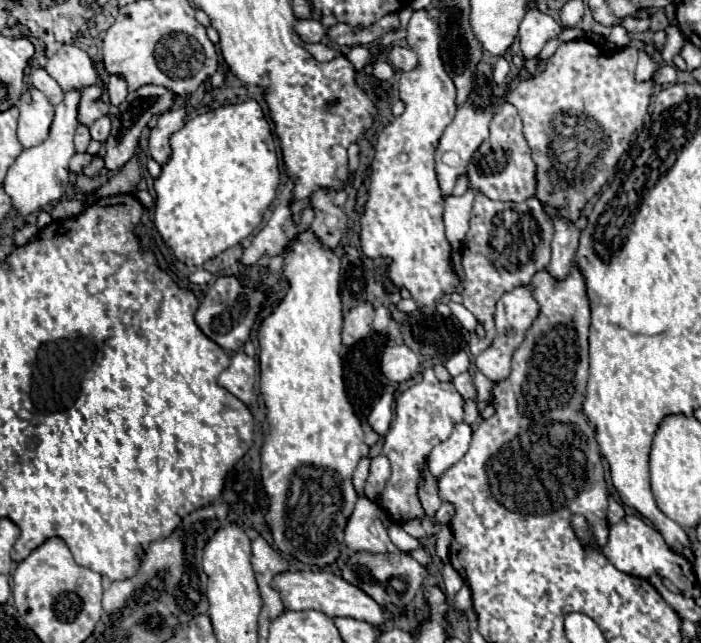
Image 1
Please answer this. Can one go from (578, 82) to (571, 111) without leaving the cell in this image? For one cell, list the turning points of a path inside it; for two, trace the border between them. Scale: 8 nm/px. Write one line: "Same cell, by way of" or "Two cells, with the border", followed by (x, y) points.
Same cell, by way of (576, 99)

